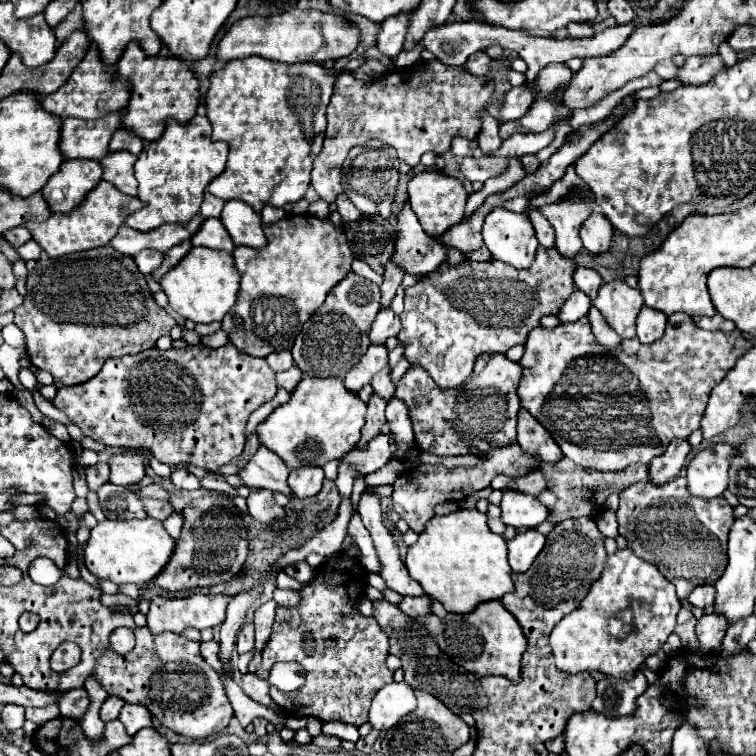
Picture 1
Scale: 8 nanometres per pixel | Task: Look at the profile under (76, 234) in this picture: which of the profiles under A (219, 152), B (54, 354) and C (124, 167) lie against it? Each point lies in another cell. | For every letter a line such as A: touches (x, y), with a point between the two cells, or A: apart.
A: touches (140, 200)
B: touches (51, 257)
C: touches (119, 189)

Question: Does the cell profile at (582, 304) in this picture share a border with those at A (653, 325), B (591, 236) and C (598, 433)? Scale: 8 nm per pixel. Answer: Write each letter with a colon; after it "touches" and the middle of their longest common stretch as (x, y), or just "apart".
A: apart
B: apart
C: touches (574, 320)

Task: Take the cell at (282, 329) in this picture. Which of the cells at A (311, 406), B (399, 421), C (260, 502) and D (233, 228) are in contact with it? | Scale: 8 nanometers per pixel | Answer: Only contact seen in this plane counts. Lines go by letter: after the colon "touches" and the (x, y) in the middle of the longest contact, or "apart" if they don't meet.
A: apart
B: apart
C: apart
D: touches (253, 247)

